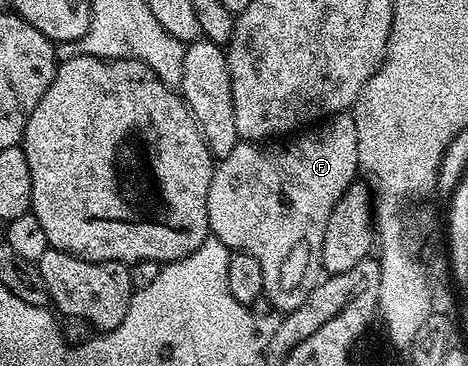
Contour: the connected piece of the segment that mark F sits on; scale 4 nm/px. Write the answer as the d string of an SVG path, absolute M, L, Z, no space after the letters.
M350 112L337 113L326 123L304 132L300 141L291 141L288 145L283 143L240 143L229 151L215 166L215 174L209 183L209 203L207 204L207 214L209 215L210 236L216 237L229 251L253 255L257 263L261 263L261 275L265 275L263 284L263 297L275 309L280 309L280 314L286 315L293 310L299 309L301 303L309 299L309 295L318 287L323 272L323 244L325 243L325 223L329 223L329 215L333 215L333 207L345 195L345 191L350 185L356 184L355 173L360 172L359 156L357 155L357 127L355 118Z

